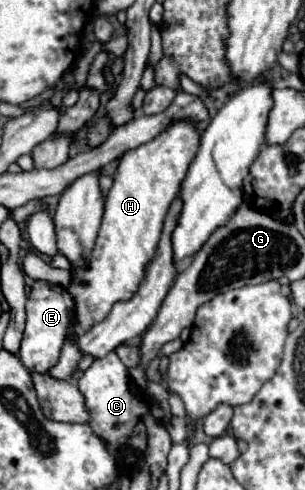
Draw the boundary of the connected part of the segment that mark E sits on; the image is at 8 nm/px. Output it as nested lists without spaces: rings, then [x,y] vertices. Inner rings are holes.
[[[34,281],[32,283],[32,291],[28,295],[28,301],[26,301],[26,317],[28,317],[26,319],[26,331],[24,331],[22,347],[18,353],[20,361],[24,363],[24,367],[28,371],[46,373],[48,369],[52,369],[58,363],[66,337],[76,333],[76,329],[72,327],[74,307],[76,307],[74,299],[64,287],[50,285],[46,281]]]

